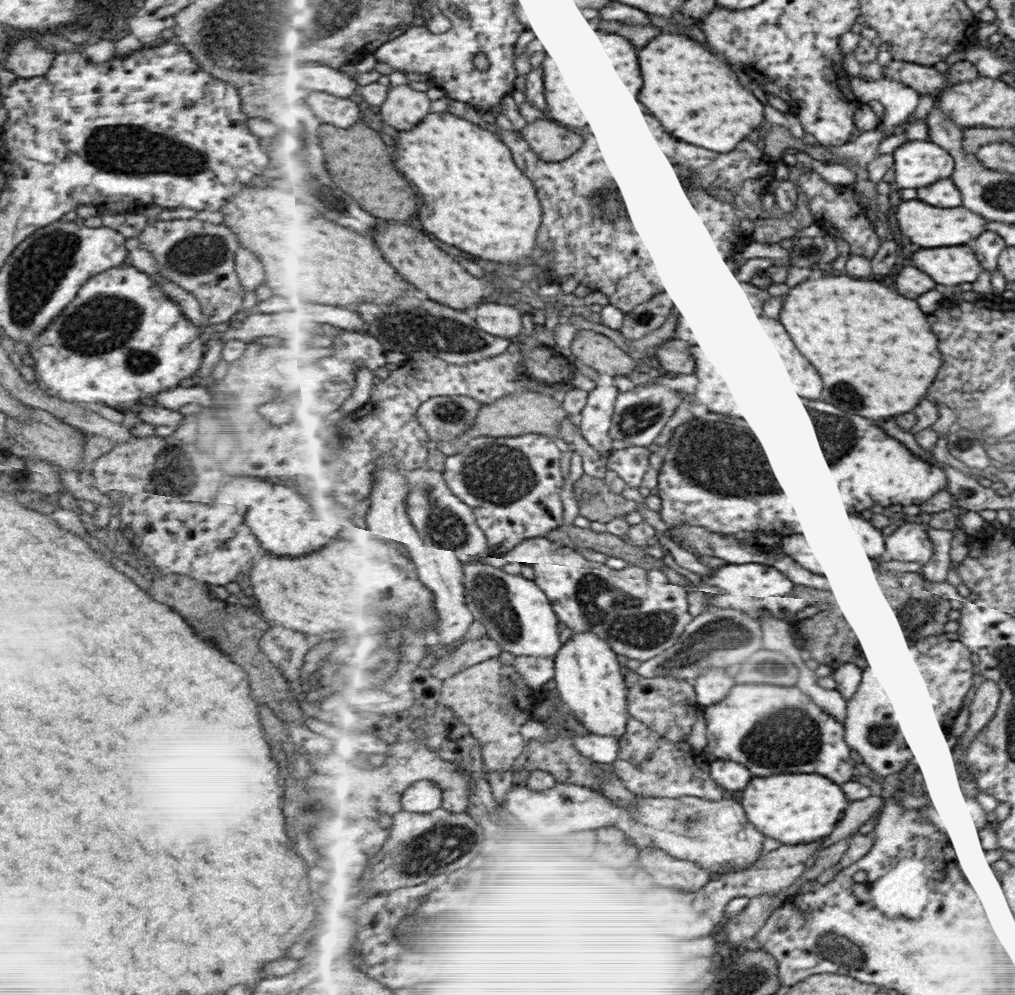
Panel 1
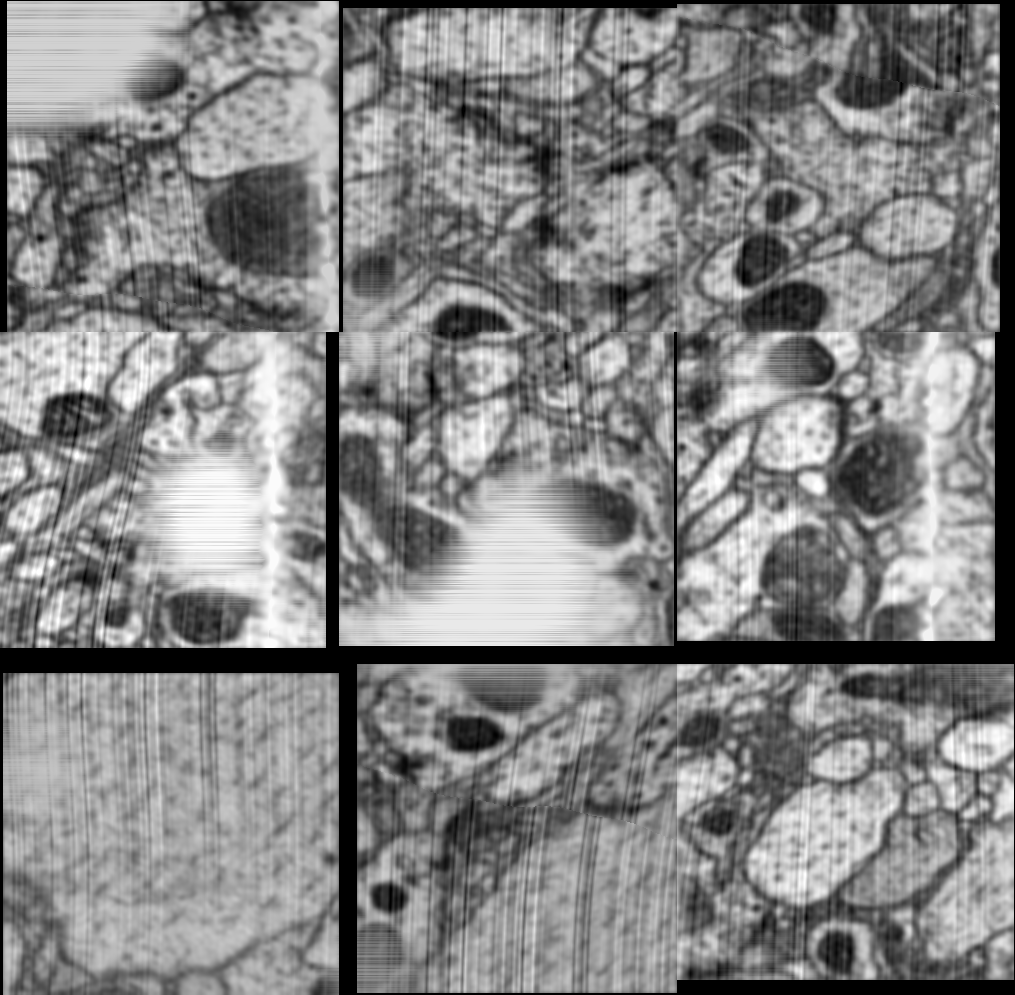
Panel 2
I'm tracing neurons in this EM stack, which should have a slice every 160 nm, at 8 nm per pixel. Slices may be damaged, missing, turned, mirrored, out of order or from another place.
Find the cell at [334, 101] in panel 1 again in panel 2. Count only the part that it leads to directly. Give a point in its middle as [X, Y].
[921, 799]

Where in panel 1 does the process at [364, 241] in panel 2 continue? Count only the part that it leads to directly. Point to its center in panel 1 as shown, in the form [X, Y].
[340, 267]

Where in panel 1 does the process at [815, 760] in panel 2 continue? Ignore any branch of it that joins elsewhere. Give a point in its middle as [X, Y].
[405, 107]

